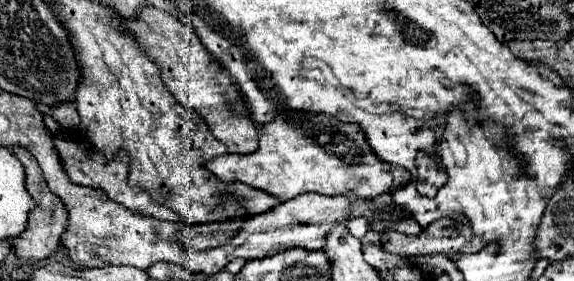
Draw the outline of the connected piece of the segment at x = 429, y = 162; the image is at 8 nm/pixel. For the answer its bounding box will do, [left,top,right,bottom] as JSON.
[416,151,448,195]

